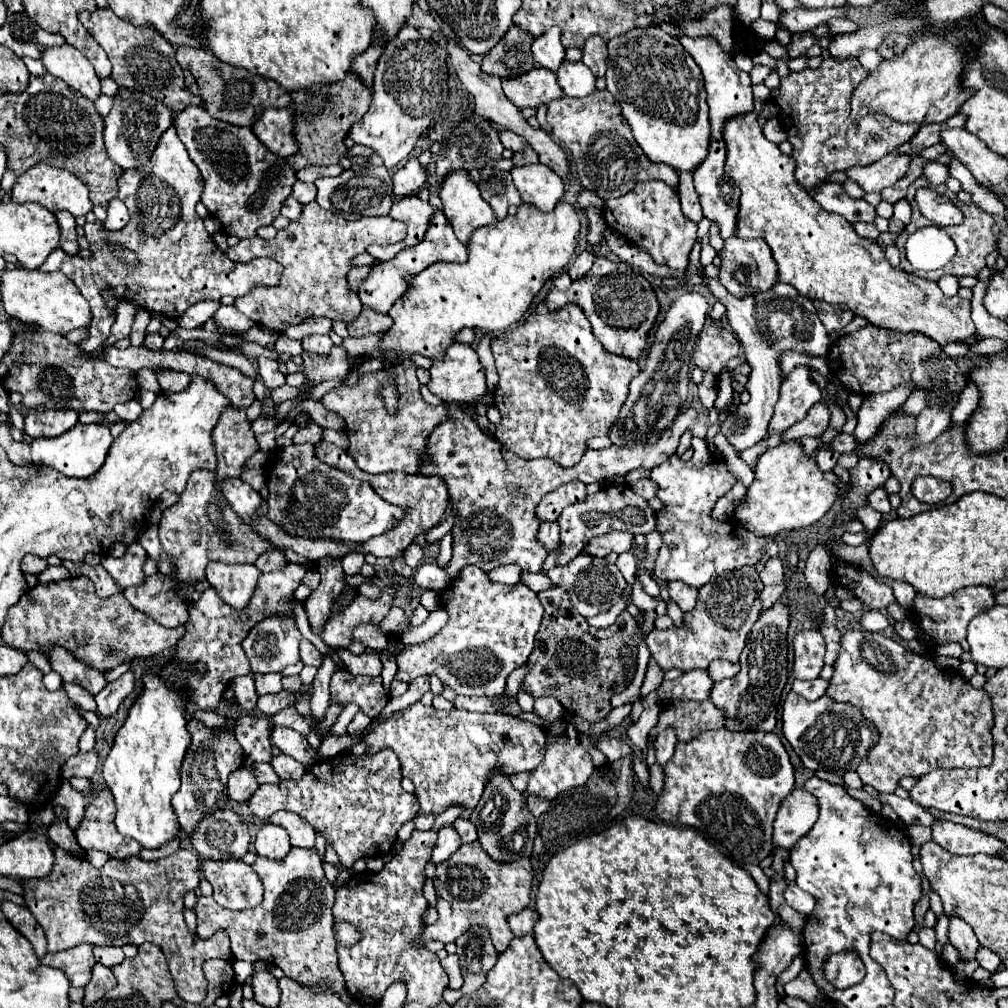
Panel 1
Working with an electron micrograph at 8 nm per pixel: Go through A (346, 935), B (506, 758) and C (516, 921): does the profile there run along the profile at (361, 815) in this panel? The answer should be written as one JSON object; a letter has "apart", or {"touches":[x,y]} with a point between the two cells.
{"A":"apart","B":{"touches":[394,753]},"C":"apart"}

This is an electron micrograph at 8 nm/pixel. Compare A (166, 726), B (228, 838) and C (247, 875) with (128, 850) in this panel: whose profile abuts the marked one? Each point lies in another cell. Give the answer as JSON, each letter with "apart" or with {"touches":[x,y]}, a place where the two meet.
{"A":{"touches":[115,823]},"B":"apart","C":"apart"}

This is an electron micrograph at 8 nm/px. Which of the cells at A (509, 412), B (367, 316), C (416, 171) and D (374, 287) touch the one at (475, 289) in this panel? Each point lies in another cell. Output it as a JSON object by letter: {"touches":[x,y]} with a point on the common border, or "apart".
{"A":{"touches":[514,324]},"B":{"touches":[392,321]},"C":"apart","D":{"touches":[446,261]}}

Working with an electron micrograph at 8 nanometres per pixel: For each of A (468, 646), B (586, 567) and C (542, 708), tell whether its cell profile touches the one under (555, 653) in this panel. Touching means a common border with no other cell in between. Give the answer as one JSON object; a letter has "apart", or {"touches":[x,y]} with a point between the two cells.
{"A":{"touches":[538,628]},"B":{"touches":[571,601]},"C":{"touches":[555,700]}}

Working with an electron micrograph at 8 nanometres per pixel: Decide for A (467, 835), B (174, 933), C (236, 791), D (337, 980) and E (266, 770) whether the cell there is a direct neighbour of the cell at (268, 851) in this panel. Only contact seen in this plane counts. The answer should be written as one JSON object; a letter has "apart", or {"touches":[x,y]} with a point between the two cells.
{"A":"apart","B":"apart","C":"apart","D":{"touches":[274,858]},"E":"apart"}

